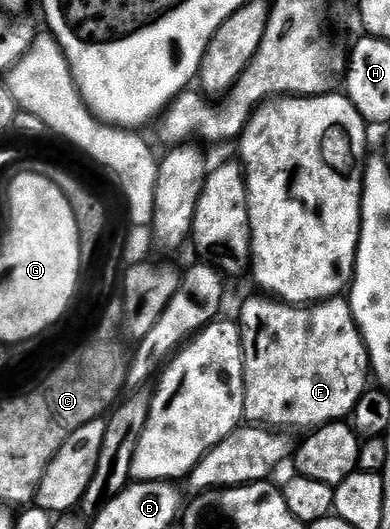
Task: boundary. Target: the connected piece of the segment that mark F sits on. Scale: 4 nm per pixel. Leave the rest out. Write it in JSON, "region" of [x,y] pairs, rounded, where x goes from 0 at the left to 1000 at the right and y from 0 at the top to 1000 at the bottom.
{"region":[[[692,560],[662,561],[672,563],[641,563],[623,575],[615,599],[626,681],[623,792],[705,817],[792,817],[846,798],[895,792],[954,715],[944,658],[918,626],[895,569],[869,560],[803,575],[746,575]]]}

